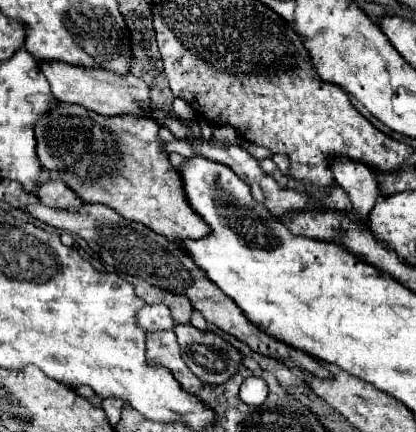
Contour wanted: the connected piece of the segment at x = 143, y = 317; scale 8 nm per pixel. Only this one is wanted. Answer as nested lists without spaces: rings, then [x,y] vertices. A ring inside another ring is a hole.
[[[144,305],[138,315],[136,315],[136,325],[144,329],[146,333],[152,331],[162,331],[162,329],[172,329],[174,319],[164,305]]]

